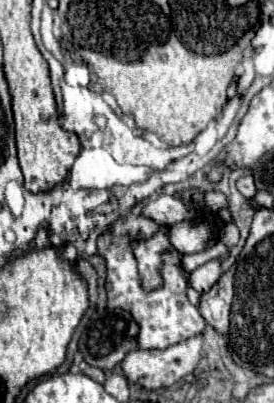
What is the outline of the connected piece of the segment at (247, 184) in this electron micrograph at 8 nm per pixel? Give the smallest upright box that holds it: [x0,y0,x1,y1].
[237,175,257,199]

